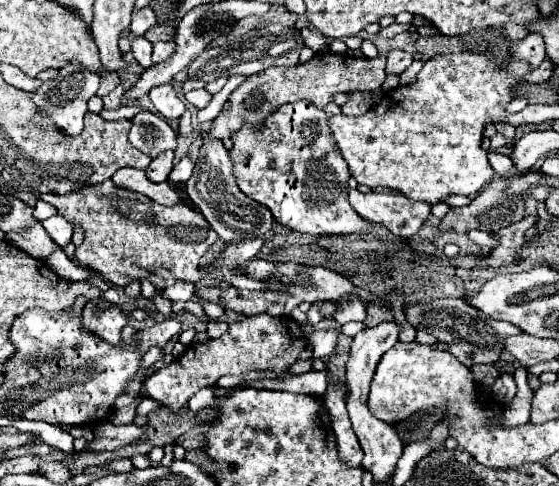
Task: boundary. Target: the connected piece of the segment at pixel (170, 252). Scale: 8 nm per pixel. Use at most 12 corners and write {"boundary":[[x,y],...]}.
{"boundary":[[111,179],[41,199],[119,287],[201,281],[217,239],[189,205]]}

